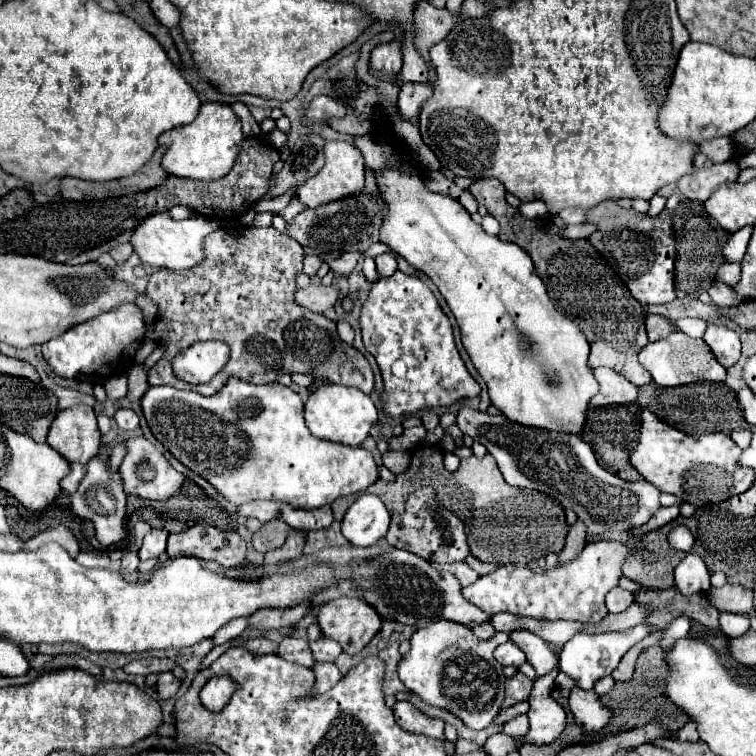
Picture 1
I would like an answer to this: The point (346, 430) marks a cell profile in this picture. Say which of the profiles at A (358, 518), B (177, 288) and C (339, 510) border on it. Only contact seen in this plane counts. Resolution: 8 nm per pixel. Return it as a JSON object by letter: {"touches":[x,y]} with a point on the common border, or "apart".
{"A":"apart","B":{"touches":[349,386]},"C":"apart"}

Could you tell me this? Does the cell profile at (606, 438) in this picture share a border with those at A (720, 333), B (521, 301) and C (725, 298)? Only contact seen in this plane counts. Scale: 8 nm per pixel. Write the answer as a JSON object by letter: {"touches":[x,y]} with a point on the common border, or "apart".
{"A":"apart","B":{"touches":[584,420]},"C":"apart"}

